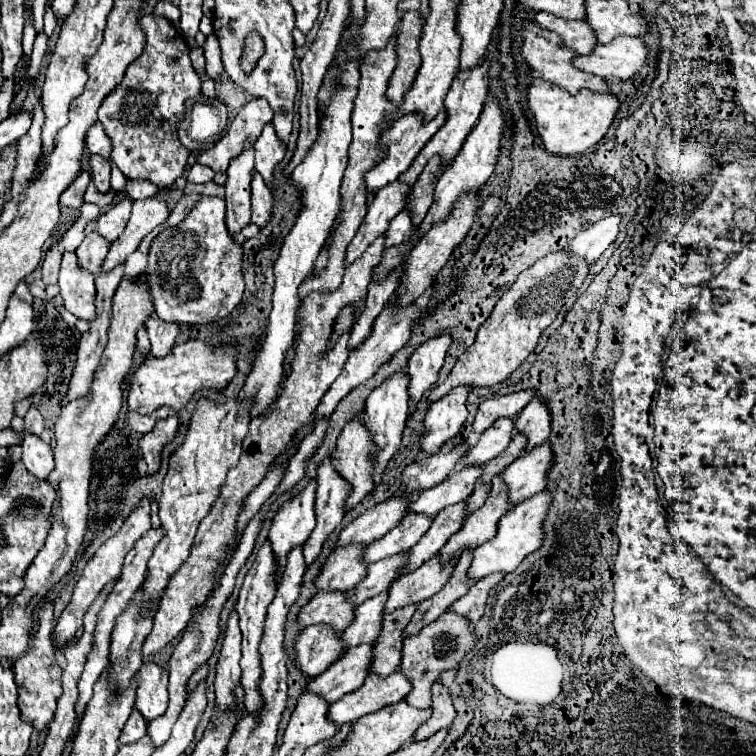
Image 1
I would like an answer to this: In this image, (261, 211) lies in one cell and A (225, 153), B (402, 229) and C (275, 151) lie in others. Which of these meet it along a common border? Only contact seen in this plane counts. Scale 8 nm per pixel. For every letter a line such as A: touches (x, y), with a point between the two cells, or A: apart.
A: apart
B: apart
C: touches (263, 179)

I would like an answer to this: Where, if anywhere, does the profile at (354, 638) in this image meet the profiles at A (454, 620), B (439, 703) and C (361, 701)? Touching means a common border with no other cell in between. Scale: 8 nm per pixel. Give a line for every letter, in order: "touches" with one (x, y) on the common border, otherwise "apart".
A: apart
B: apart
C: apart

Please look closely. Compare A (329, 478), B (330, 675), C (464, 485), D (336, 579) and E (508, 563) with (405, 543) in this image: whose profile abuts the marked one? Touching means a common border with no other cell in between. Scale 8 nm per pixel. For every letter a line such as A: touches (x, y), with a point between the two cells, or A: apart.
A: apart
B: apart
C: touches (421, 513)
D: touches (361, 556)
E: apart

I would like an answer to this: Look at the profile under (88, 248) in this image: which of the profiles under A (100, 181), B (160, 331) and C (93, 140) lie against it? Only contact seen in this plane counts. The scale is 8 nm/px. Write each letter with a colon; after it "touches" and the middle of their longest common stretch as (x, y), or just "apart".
A: apart
B: apart
C: apart

